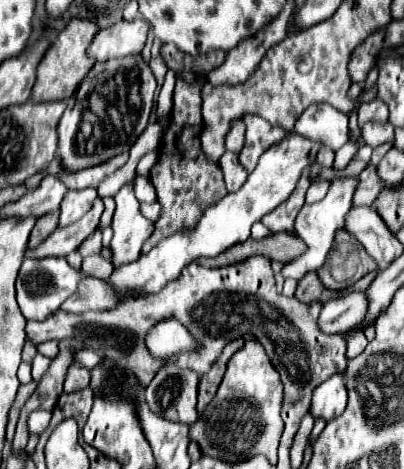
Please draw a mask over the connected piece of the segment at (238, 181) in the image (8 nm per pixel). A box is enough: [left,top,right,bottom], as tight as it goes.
[220,152,248,192]

